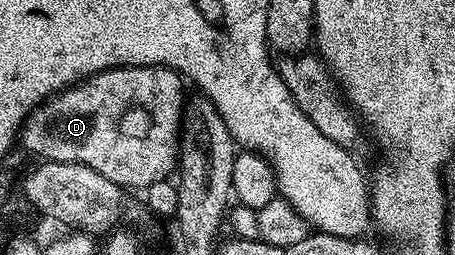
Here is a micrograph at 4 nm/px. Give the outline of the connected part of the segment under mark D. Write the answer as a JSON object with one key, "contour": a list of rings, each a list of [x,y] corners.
{"contour":[[[122,65],[120,69],[94,73],[38,105],[23,120],[18,144],[23,144],[43,161],[81,163],[93,167],[97,175],[105,175],[105,179],[117,183],[124,191],[145,191],[153,183],[170,178],[170,173],[172,176],[176,172],[185,104],[183,85],[184,78],[163,65]]]}

